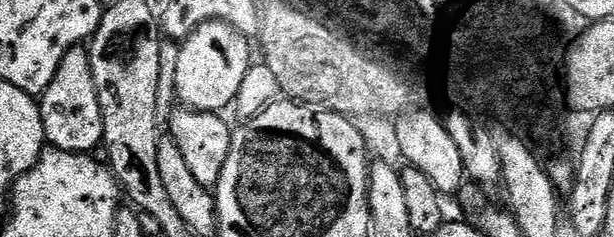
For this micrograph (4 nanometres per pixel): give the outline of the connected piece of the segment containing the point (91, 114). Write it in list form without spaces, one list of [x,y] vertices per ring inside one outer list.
[[[86,47],[69,50],[69,54],[61,58],[61,66],[57,66],[57,74],[53,74],[53,82],[49,82],[49,86],[43,91],[38,106],[43,135],[50,147],[66,152],[91,154],[96,151],[95,147],[103,144],[101,102],[93,80],[91,54]]]

